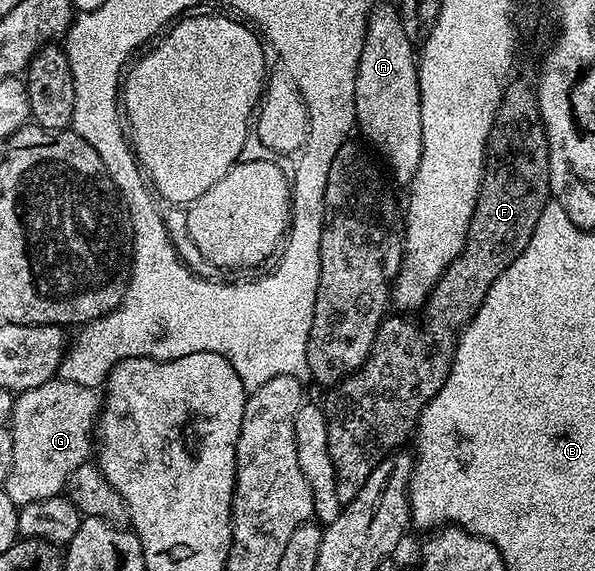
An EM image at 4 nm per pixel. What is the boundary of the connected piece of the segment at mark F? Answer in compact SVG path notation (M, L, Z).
M510 79L508 83L504 85L503 96L506 102L502 102L497 105L497 113L493 119L493 125L491 126L491 134L487 138L485 143L485 166L481 170L481 189L477 195L477 201L473 207L473 213L469 219L469 229L465 235L465 245L461 248L461 255L457 256L445 268L445 273L437 280L437 283L431 293L431 297L427 302L427 309L429 308L429 320L433 325L430 328L420 328L413 320L408 320L408 315L405 314L393 314L388 318L382 319L381 325L377 327L377 337L373 340L373 351L369 353L369 357L363 362L363 366L357 372L353 372L342 380L340 384L336 385L335 391L337 392L333 396L333 401L327 404L327 415L329 417L329 425L327 426L327 446L329 447L329 453L331 454L331 462L335 466L335 491L339 494L339 502L342 506L349 504L359 494L359 490L363 490L365 483L371 478L371 474L377 467L383 463L388 456L394 455L395 450L402 447L401 444L405 439L414 435L417 421L421 419L421 411L428 404L431 397L435 393L440 392L441 388L445 385L445 379L449 373L449 368L453 365L453 354L455 351L455 336L448 332L445 328L454 328L454 330L460 329L466 322L472 321L477 315L479 306L484 304L487 297L490 295L493 283L500 281L504 277L505 271L511 266L517 258L520 257L524 248L528 244L528 240L532 234L537 230L537 223L539 222L539 214L543 214L546 204L550 203L551 193L549 191L549 143L547 142L547 134L545 133L545 127L543 126L543 118L539 114L539 103L537 101L536 87L531 83L528 84L525 80L513 80Z

